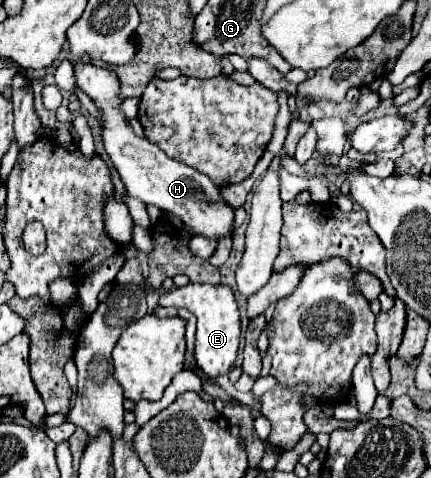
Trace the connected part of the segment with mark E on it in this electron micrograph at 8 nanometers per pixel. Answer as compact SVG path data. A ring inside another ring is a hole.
M188 283L184 287L162 291L158 305L176 307L176 309L184 307L196 315L198 327L196 327L196 341L194 341L194 357L198 367L208 377L226 375L232 369L234 359L238 355L238 343L240 343L240 315L238 315L238 305L230 287L208 285L208 283Z

